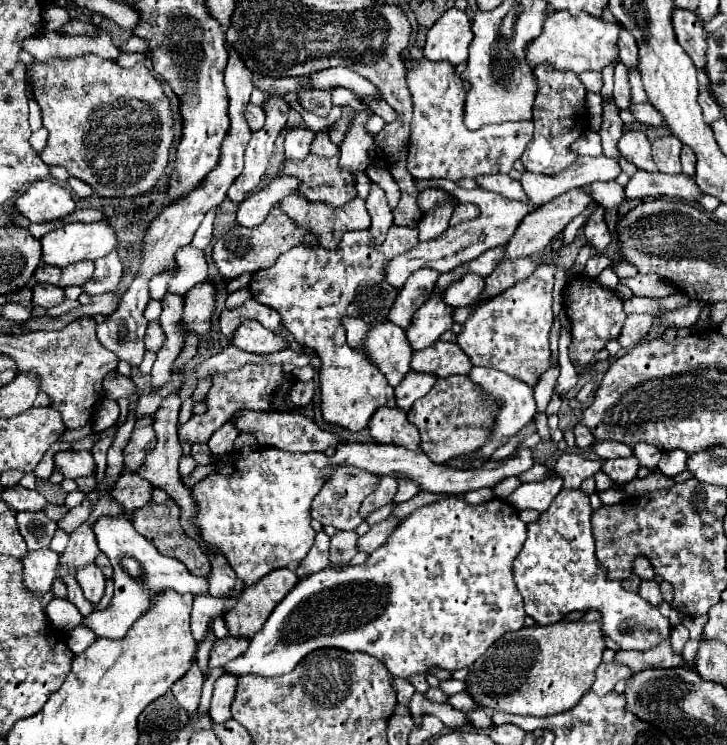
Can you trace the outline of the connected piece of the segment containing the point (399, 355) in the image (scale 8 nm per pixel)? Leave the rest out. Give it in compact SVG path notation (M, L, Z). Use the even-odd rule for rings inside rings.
M345 317L341 321L345 327L345 335L347 335L349 345L353 349L365 353L365 357L369 357L369 361L373 361L373 365L377 365L377 369L381 369L381 373L385 375L389 385L397 387L401 383L401 379L407 375L409 361L413 355L409 343L407 343L405 331L397 325L393 325L391 321L383 321L383 323L375 323L375 325L367 325L361 317Z

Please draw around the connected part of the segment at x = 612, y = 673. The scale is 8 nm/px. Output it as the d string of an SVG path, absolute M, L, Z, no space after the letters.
M601 663L597 667L597 681L593 683L591 691L595 691L597 695L605 695L609 691L613 691L615 683L621 679L629 679L635 673L627 667L627 665L617 665L617 663Z

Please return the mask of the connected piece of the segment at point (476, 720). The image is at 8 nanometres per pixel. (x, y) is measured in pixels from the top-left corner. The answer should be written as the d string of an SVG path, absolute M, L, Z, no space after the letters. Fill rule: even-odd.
M483 709L469 711L469 713L467 713L467 717L469 717L469 721L473 723L473 727L477 727L477 729L487 729L487 727L491 727L491 725L493 725L493 723L491 723L491 717L489 717Z

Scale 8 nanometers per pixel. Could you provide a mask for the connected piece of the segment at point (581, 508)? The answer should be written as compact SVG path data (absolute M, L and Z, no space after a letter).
M561 489L557 497L553 499L551 507L541 513L541 517L535 523L527 524L527 539L523 543L521 553L515 557L513 563L513 577L517 583L517 589L523 595L525 601L525 613L537 621L537 625L553 625L563 621L567 613L579 611L579 609L597 609L601 611L601 625L603 633L617 641L621 649L635 649L635 651L647 651L659 645L663 639L671 633L671 623L665 619L659 609L653 609L645 599L641 599L637 593L629 593L621 587L619 581L609 581L605 571L599 567L595 559L595 539L591 535L591 503L589 497L581 489Z

